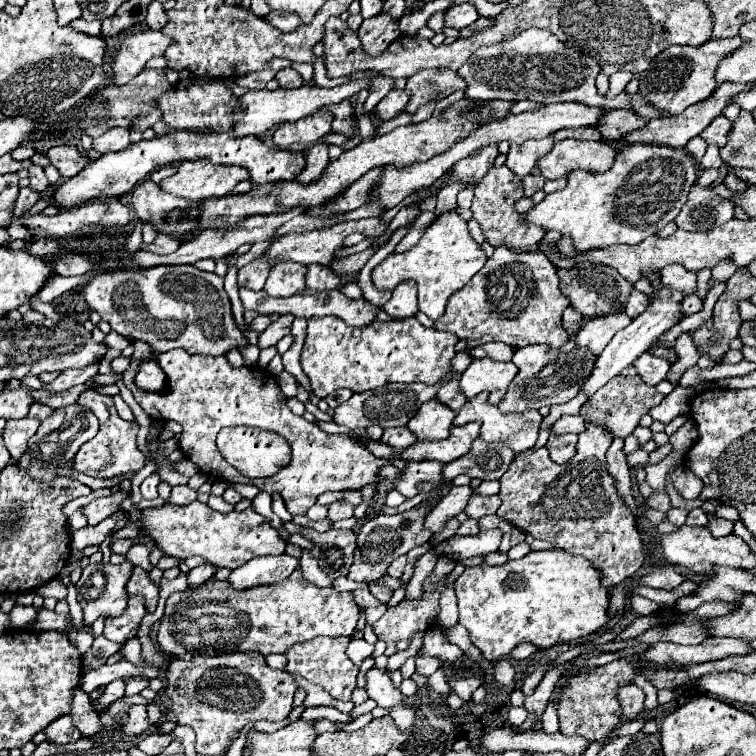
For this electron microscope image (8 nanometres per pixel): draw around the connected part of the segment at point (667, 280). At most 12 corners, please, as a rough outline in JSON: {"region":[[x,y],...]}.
{"region":[[669,264],[661,282],[687,292],[697,286],[697,274]]}

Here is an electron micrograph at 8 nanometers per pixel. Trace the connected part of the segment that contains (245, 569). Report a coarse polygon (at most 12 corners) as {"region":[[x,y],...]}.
{"region":[[253,558],[227,580],[235,590],[285,580],[299,558]]}

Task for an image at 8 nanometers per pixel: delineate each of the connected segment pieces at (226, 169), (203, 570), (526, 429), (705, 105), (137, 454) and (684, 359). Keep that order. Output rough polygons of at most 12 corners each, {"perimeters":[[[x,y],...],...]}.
{"perimeters":[[[209,160],[181,162],[159,182],[187,200],[225,196],[249,178],[239,166]],[[203,564],[187,574],[193,586],[203,584],[215,574],[213,564]],[[482,392],[453,424],[481,422],[481,440],[525,452],[537,442],[541,414],[501,414]],[[719,84],[677,116],[647,120],[617,144],[685,148],[751,84]],[[85,390],[79,406],[99,418],[73,468],[113,478],[145,466],[139,424],[123,420],[111,396]],[[691,332],[675,340],[679,354],[673,372],[667,374],[671,384],[677,386],[679,376],[697,364],[699,350],[693,344]]]}

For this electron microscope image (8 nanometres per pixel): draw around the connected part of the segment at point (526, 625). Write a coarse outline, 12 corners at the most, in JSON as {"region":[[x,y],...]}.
{"region":[[563,550],[455,580],[487,660],[607,626],[599,572]]}

